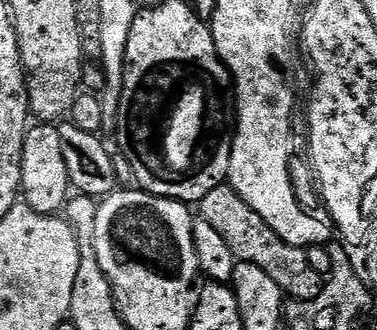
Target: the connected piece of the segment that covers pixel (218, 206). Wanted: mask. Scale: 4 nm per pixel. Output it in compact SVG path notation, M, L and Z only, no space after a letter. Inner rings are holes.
M223 184L208 192L208 196L202 198L200 209L200 218L216 228L221 245L225 249L227 246L235 254L238 262L251 262L264 268L264 272L268 272L268 276L276 280L283 295L290 297L291 294L292 297L299 298L298 302L302 304L309 304L320 295L324 275L309 262L307 251L282 240L229 185Z

